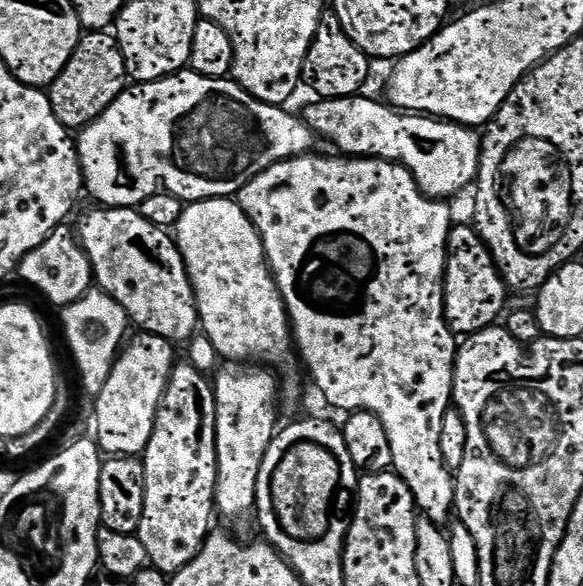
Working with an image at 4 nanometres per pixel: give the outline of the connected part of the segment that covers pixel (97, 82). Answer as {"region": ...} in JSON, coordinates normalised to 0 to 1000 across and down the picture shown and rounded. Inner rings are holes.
{"region":[[[149,55],[141,60],[123,99],[84,148],[87,183],[105,212],[123,225],[151,215],[221,145],[214,102],[208,96],[204,70],[190,55]]]}

